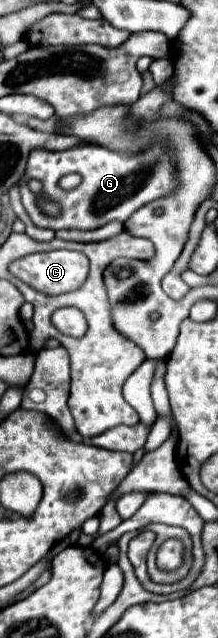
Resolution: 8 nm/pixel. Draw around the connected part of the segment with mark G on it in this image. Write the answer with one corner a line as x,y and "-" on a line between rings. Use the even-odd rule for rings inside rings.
78,146
66,152
46,152
34,150
28,158
26,168
28,178
36,178
42,182
42,198
26,188
26,180
20,182
19,191
22,194
22,204
30,214
32,222
40,228
58,230
96,230
104,224
118,220
126,222
140,206
152,202
160,196
166,196
174,190
174,160
166,148
152,146
142,154
118,154
104,146
-
78,172
82,176
82,184
70,192
58,188
58,180
64,174
-
40,200
50,200
60,206
60,214
48,216
40,208

